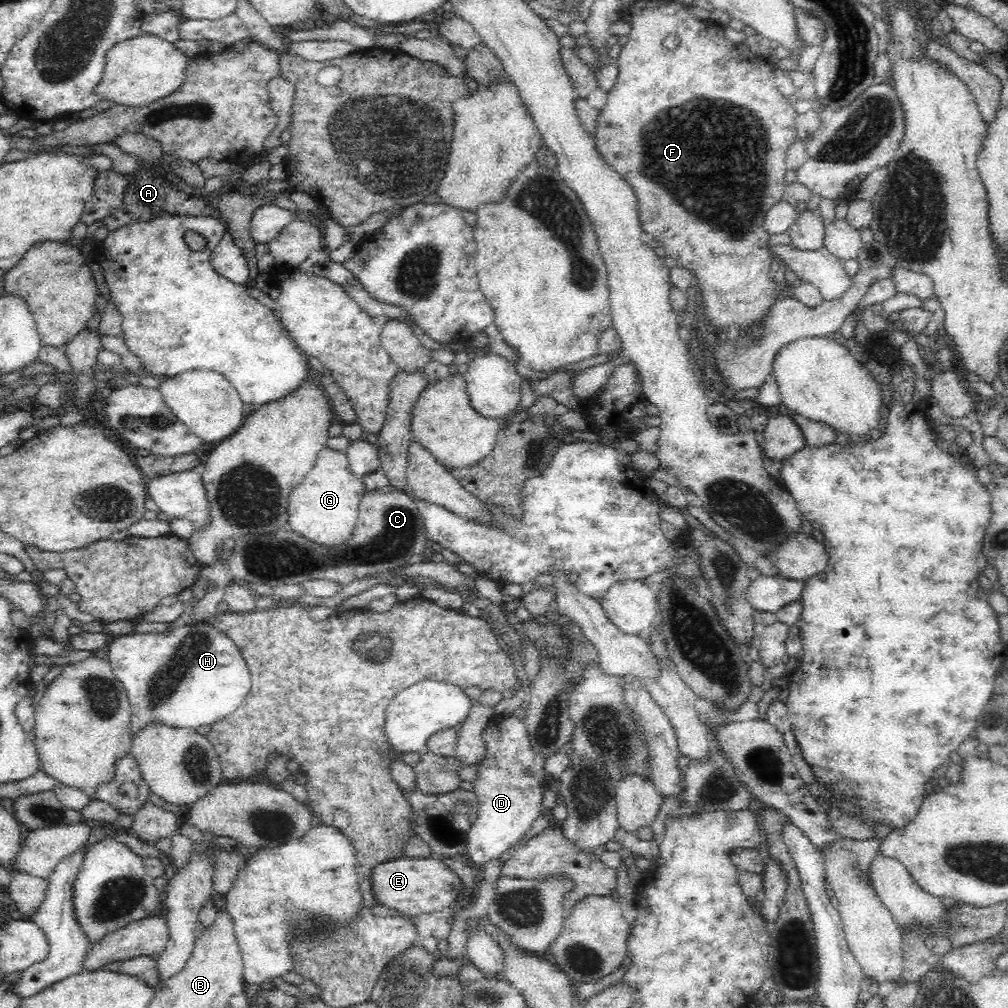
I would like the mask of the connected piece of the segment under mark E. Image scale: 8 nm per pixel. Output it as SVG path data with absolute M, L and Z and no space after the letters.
M402 857L383 862L372 868L372 895L376 903L382 904L403 915L404 918L417 918L420 914L438 913L448 910L466 895L456 873L450 871L438 858Z

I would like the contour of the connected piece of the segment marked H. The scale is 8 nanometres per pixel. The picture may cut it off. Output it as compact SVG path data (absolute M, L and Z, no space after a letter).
M206 621L193 622L162 634L130 632L108 643L103 655L111 665L115 678L122 682L126 690L131 711L131 738L134 738L144 726L148 726L148 722L168 727L188 727L192 730L200 726L212 726L234 714L251 690L251 675L239 648L226 634Z

